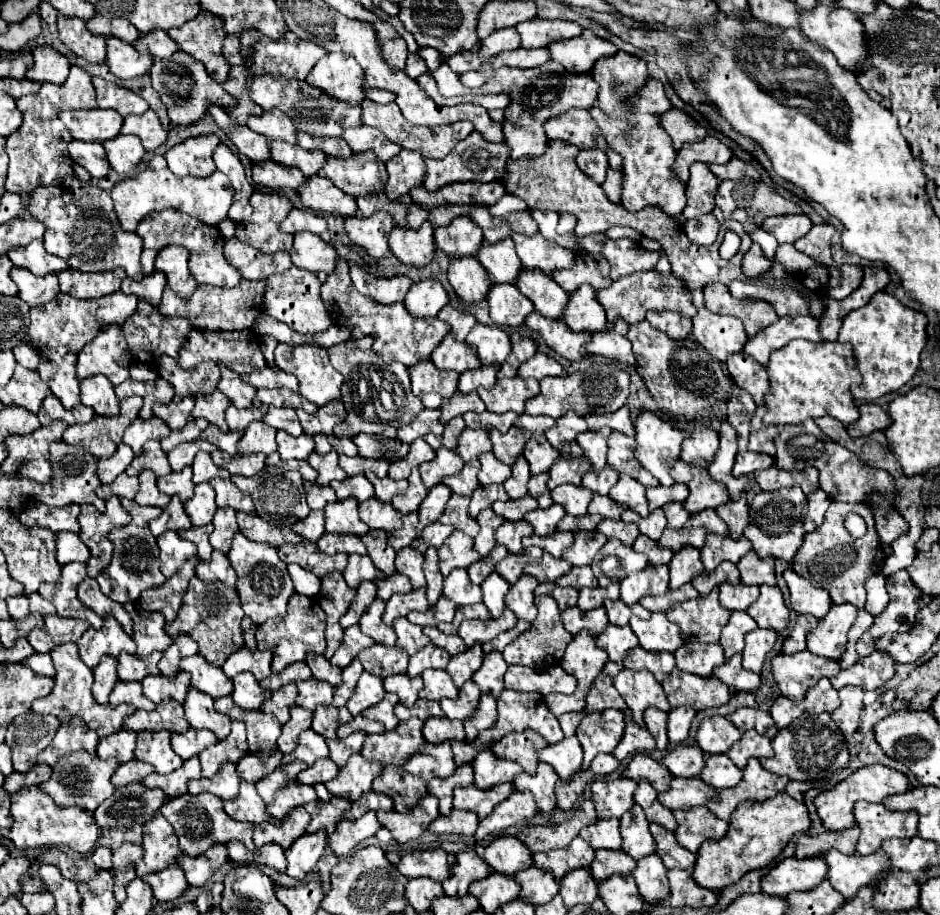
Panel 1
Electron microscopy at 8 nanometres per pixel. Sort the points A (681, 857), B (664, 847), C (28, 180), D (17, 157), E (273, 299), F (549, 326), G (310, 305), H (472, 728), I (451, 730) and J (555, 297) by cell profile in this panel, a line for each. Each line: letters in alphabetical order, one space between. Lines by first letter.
A B
C D
E G
F
H
I
J

